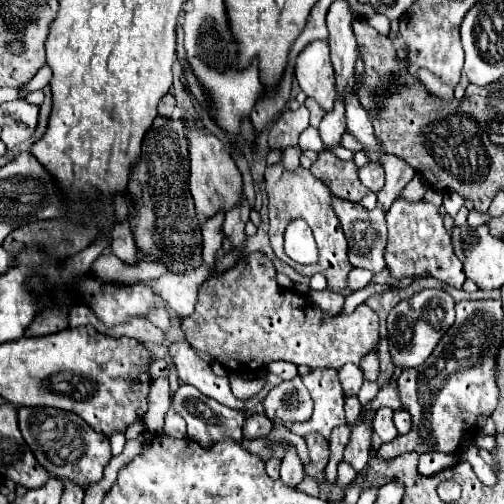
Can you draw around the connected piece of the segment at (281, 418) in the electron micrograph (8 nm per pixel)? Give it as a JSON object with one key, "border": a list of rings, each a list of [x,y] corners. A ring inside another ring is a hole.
{"border":[[[301,376],[281,382],[273,390],[269,390],[269,394],[263,398],[263,406],[265,416],[271,422],[279,422],[285,426],[293,422],[305,422],[313,412],[313,400],[301,382]]]}

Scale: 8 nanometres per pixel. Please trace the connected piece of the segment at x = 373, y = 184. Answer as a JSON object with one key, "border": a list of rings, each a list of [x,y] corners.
{"border":[[[367,164],[363,168],[359,168],[359,180],[363,182],[363,186],[367,186],[371,192],[379,192],[381,186],[385,184],[385,174],[383,168],[377,164]]]}

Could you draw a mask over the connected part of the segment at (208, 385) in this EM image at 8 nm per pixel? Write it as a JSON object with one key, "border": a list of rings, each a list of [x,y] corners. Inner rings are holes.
{"border":[[[171,342],[169,354],[175,362],[179,380],[183,384],[195,386],[199,392],[203,392],[209,398],[215,398],[223,406],[229,406],[235,410],[241,410],[245,406],[243,400],[239,400],[231,394],[229,378],[227,376],[215,376],[211,366],[205,360],[201,360],[187,342]]]}

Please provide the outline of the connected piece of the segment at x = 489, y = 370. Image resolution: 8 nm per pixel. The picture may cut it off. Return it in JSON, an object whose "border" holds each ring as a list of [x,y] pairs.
{"border":[[[463,300],[455,304],[457,318],[455,324],[445,332],[441,338],[439,346],[435,352],[429,356],[429,360],[423,364],[423,374],[419,370],[407,370],[409,374],[401,374],[397,384],[399,384],[399,394],[401,394],[401,404],[413,418],[413,430],[409,434],[397,436],[393,442],[381,444],[375,450],[375,456],[385,460],[391,460],[406,452],[445,452],[453,454],[459,452],[461,439],[465,434],[475,432],[477,428],[477,418],[479,416],[491,416],[493,410],[497,408],[499,402],[499,388],[497,388],[497,356],[501,348],[501,300]]]}

